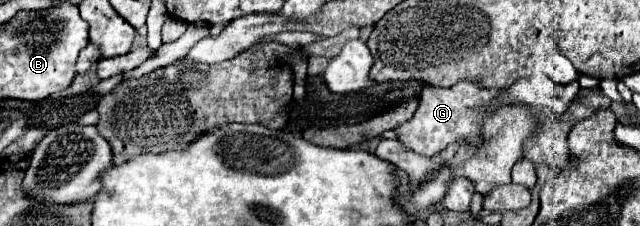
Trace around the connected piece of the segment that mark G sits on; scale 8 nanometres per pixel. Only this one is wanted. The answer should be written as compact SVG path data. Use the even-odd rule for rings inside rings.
M460 81L450 89L442 87L424 87L418 107L418 121L406 121L404 125L396 127L398 141L404 141L406 147L420 155L434 155L440 153L448 143L454 141L478 141L480 129L478 121L482 121L486 115L490 115L496 107L490 107L488 101L498 99L500 91L494 89L480 89L476 83Z

